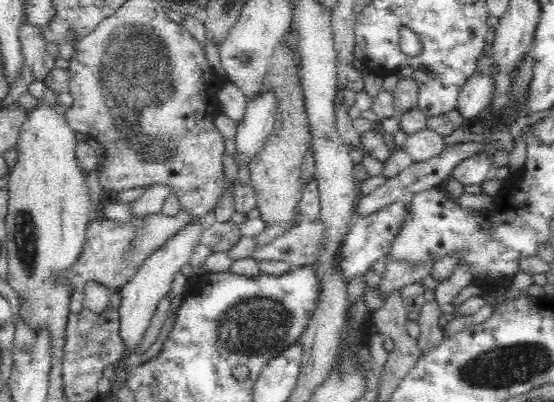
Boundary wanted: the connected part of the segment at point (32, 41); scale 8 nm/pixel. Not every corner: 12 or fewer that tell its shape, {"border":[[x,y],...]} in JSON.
{"border":[[24,20],[19,39],[25,64],[44,81],[55,67],[41,27]]}

